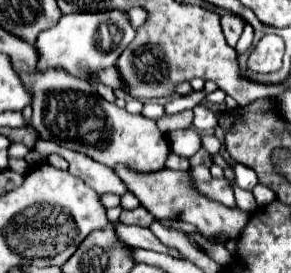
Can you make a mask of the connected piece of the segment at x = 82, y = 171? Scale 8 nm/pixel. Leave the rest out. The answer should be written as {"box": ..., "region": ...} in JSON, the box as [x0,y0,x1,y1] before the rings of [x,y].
{"box":[36,139,128,195],"region":[[[42,139],[38,141],[36,151],[44,153],[44,155],[58,153],[60,157],[64,157],[70,163],[68,173],[82,179],[96,193],[114,193],[114,195],[128,193],[128,187],[124,187],[124,183],[120,183],[120,179],[116,179],[116,173],[112,169],[104,167],[102,163],[96,163],[94,159],[88,159],[88,155],[80,155],[78,151],[70,151],[60,145],[54,145],[52,141],[42,141]]]}

